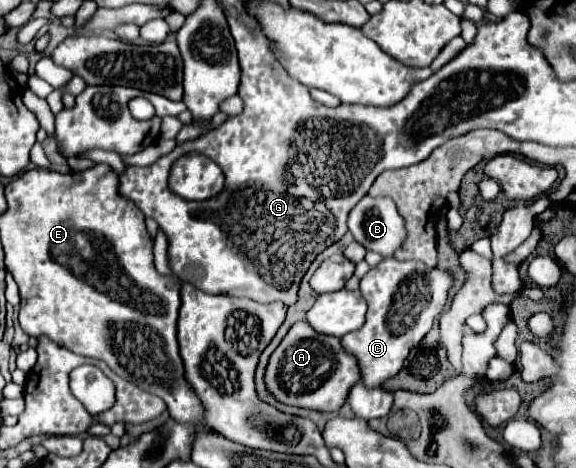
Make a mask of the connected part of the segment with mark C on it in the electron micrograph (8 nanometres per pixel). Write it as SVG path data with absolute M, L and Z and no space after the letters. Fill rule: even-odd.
M387 257L379 265L369 269L369 273L361 279L361 293L369 305L363 329L357 329L355 333L347 333L341 337L345 349L357 357L363 373L361 381L367 387L379 387L383 385L383 381L399 373L409 351L427 335L435 317L443 311L451 287L453 277L449 271L427 269L425 265L421 265L421 261L397 261L393 257ZM397 289L399 289L399 325L393 325L389 309ZM391 325L399 327L399 331L391 331Z

